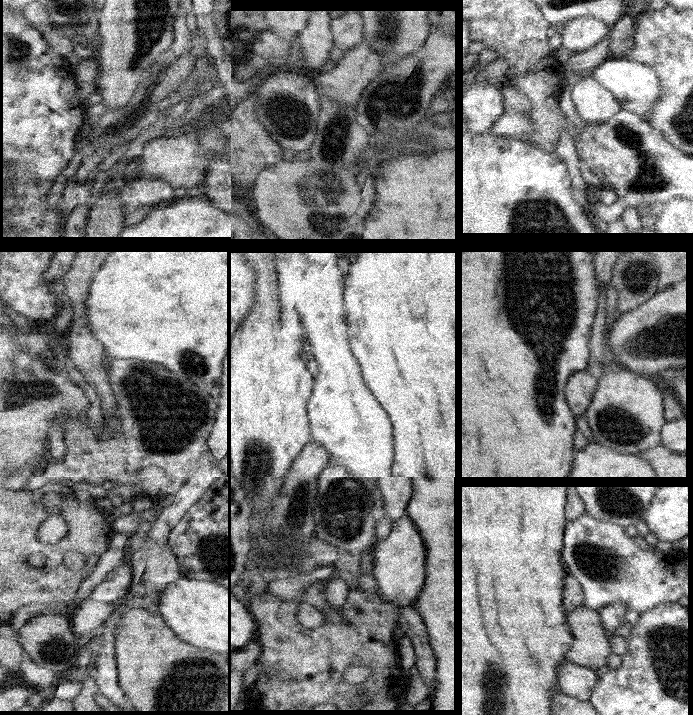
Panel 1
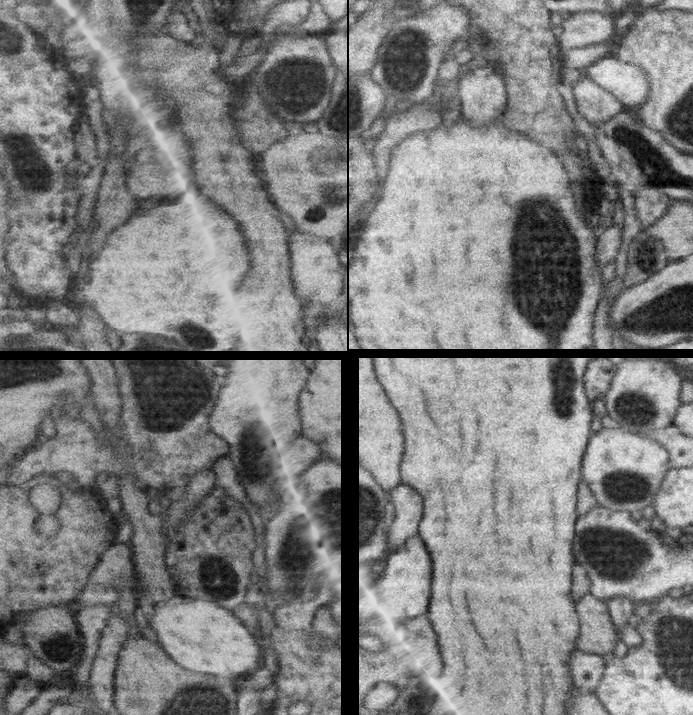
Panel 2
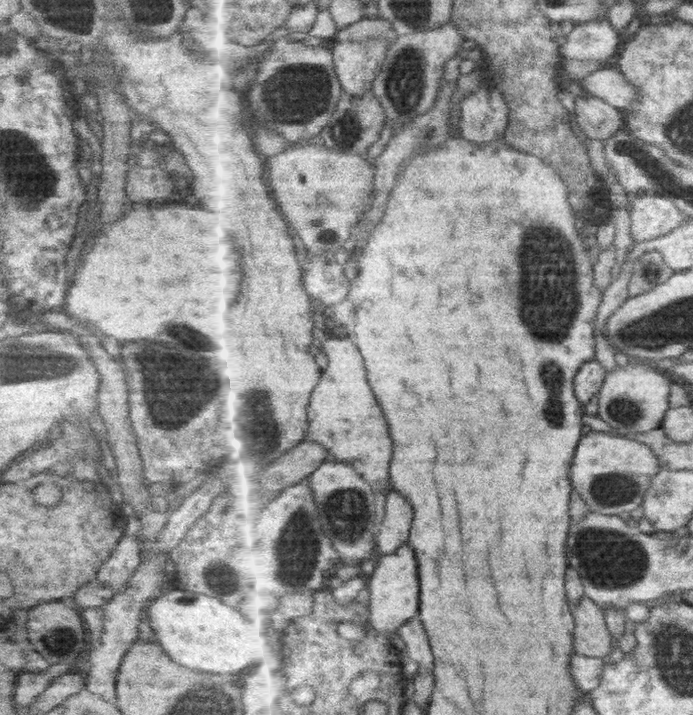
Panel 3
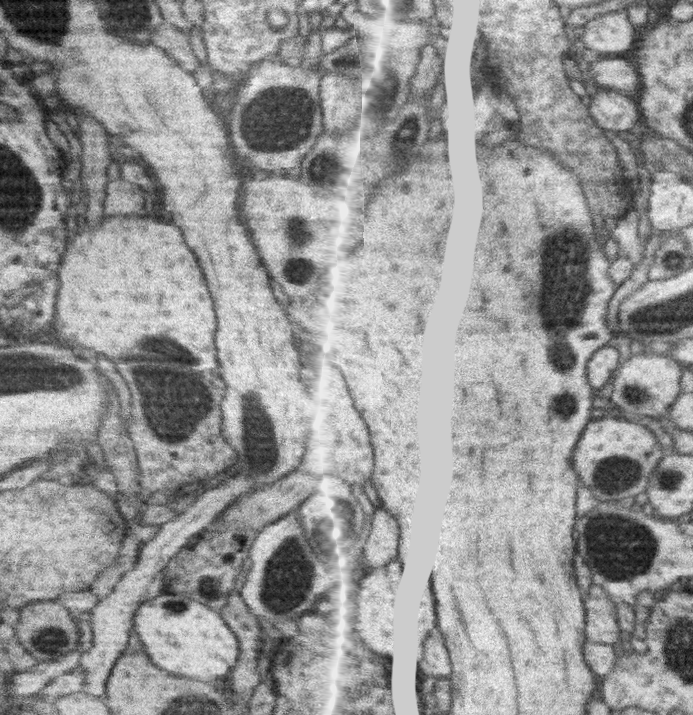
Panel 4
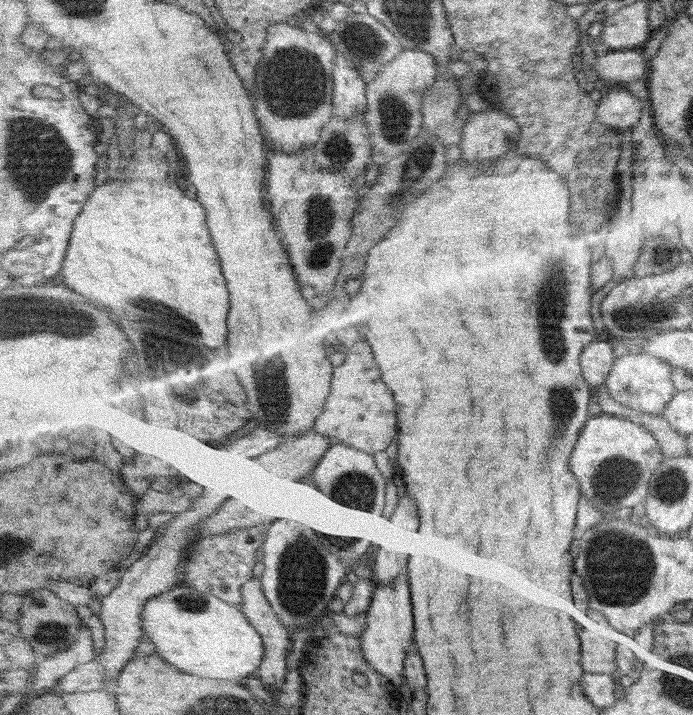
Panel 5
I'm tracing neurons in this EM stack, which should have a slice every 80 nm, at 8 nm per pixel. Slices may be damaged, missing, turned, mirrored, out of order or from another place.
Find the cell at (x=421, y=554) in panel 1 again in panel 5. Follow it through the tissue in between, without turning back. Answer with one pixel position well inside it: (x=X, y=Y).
(x=391, y=627)

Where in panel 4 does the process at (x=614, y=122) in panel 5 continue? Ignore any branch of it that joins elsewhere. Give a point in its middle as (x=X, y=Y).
(x=611, y=110)

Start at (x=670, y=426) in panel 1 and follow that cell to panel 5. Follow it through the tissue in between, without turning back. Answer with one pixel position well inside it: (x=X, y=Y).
(x=689, y=412)

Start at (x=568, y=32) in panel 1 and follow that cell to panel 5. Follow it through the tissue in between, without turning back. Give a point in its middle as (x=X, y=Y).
(x=630, y=27)

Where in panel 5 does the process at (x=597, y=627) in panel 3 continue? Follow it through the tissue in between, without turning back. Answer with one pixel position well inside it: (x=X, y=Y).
(x=600, y=648)

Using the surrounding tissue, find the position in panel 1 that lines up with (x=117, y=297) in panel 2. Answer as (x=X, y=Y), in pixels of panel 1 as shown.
(x=108, y=321)

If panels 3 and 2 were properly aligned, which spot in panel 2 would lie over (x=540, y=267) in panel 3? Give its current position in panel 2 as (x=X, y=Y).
(x=538, y=256)

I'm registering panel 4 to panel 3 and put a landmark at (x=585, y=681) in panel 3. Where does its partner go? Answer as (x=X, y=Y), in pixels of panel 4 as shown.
(x=591, y=667)

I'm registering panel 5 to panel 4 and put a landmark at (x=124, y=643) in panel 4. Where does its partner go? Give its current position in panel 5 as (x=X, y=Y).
(x=137, y=640)

